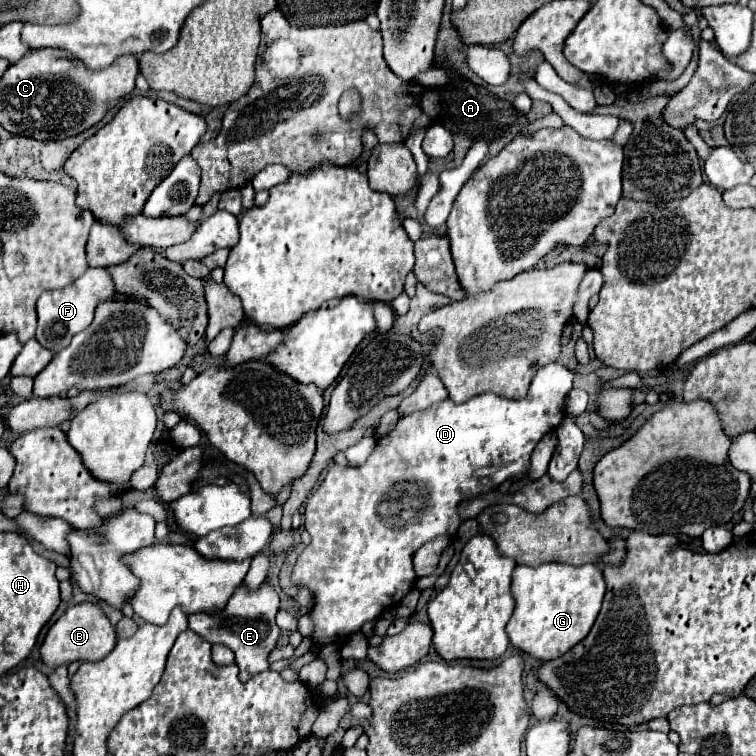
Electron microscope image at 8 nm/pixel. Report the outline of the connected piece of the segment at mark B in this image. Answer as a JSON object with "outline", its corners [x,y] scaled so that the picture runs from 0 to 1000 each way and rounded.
{"outline":[[[104,798],[104,800],[94,800],[62,835],[62,843],[54,853],[54,874],[65,882],[81,882],[81,880],[91,880],[97,874],[134,874],[139,866],[144,866],[152,856],[155,840],[152,840],[152,829],[144,824],[144,819],[139,816],[139,811],[134,808],[131,800],[126,798]]]}

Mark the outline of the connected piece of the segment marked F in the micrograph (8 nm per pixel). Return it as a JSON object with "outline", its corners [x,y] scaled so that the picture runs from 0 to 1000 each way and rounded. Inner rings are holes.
{"outline":[[[115,356],[115,361],[110,366],[104,366],[86,382],[73,382],[73,385],[67,382],[67,385],[54,388],[54,393],[49,396],[52,430],[49,430],[46,448],[57,459],[67,462],[70,467],[86,462],[94,454],[97,440],[104,440],[120,430],[126,406],[134,398],[147,398],[149,393],[152,393],[152,377],[149,377],[149,369],[142,356]]]}

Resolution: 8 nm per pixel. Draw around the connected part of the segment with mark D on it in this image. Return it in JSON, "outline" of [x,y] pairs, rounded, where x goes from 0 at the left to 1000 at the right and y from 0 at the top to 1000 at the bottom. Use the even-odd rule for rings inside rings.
{"outline":[[[729,480],[708,493],[702,515],[692,528],[663,528],[655,520],[631,522],[610,536],[589,528],[562,544],[530,552],[522,567],[499,583],[478,618],[440,615],[433,623],[422,647],[403,665],[401,697],[411,708],[411,721],[396,734],[385,763],[390,774],[406,776],[417,787],[411,819],[417,824],[414,848],[419,853],[456,845],[475,835],[483,821],[499,819],[512,806],[525,803],[549,771],[544,745],[549,729],[575,710],[604,705],[610,694],[610,663],[642,655],[668,634],[679,631],[687,636],[697,631],[708,589],[726,570],[737,567],[747,552],[747,525],[755,517],[755,507],[758,493],[739,480]],[[636,618],[663,620],[649,631],[631,631],[631,620]]]}

